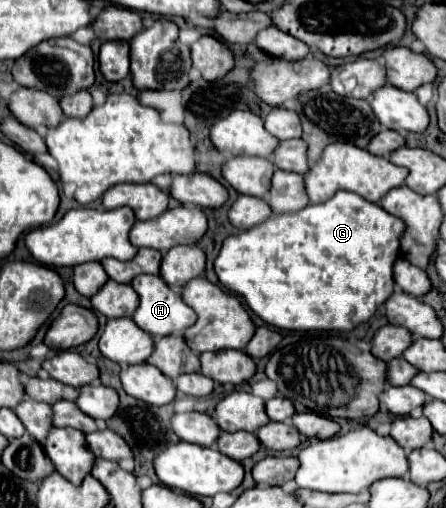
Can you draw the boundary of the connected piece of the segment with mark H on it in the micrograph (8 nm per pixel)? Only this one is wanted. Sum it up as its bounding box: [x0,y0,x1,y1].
[130,275,196,337]

